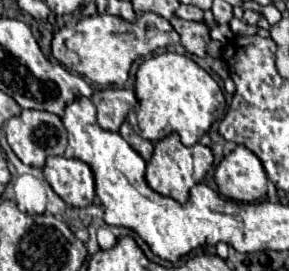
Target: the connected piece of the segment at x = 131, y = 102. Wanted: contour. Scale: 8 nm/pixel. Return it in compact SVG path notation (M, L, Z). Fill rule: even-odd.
M104 88L92 94L92 102L98 108L100 128L118 132L128 112L136 106L136 94L124 88Z

